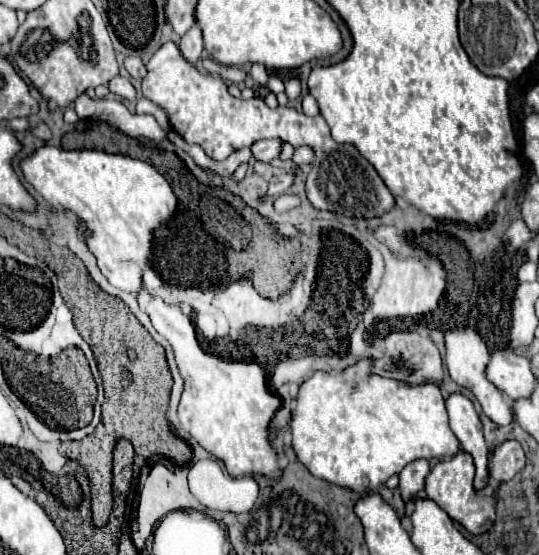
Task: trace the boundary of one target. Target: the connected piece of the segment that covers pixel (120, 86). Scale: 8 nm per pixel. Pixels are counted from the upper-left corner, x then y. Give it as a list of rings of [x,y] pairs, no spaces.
[[[114,77],[110,83],[108,83],[108,87],[110,87],[110,91],[114,93],[114,95],[118,95],[118,97],[124,97],[124,99],[128,99],[128,101],[134,101],[136,99],[136,89],[132,87],[132,83],[128,81],[128,79],[124,79],[124,77]]]

